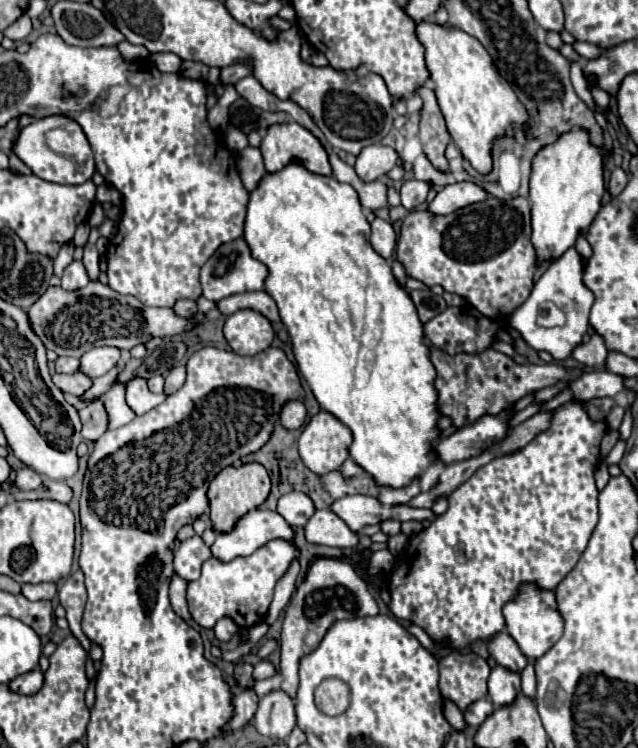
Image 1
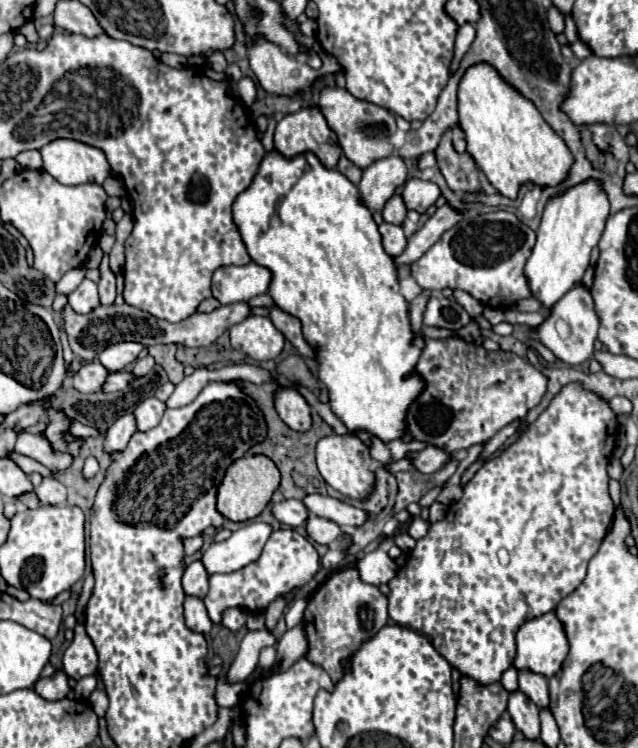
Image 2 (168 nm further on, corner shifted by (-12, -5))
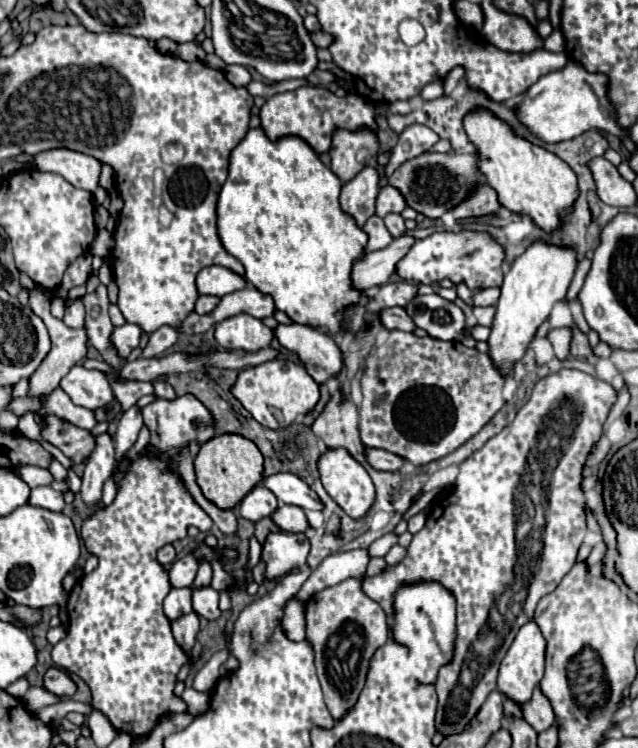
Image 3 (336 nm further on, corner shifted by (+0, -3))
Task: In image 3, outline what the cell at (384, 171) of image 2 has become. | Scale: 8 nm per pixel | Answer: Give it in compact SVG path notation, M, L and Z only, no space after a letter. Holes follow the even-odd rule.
M370 166L358 172L358 176L342 186L340 206L342 210L354 218L358 226L374 214L374 202L378 196L378 172Z

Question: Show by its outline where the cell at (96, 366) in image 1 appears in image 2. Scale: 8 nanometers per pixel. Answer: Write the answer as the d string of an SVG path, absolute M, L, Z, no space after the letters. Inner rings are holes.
M120 342L100 352L100 362L108 372L122 372L136 362L142 346L138 342Z

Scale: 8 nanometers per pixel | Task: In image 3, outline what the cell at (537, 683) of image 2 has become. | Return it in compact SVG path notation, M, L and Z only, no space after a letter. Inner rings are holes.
M538 686L534 688L532 700L530 700L528 704L524 704L522 714L524 714L524 720L526 720L536 732L548 730L548 728L554 724L554 720L556 720L554 710L552 710L552 706L550 706L550 700L540 692Z

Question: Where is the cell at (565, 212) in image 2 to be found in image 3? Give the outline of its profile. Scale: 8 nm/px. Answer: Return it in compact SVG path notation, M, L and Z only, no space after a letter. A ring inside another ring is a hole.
M534 242L520 254L512 268L506 272L504 282L500 286L500 298L496 304L494 322L490 326L488 356L492 366L502 374L502 378L510 378L518 360L524 358L530 342L534 340L538 328L548 318L552 306L566 298L568 286L572 282L576 270L576 254L572 248L548 246L544 242Z

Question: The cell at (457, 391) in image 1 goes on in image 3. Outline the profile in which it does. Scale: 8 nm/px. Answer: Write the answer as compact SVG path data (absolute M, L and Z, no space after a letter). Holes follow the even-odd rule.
M390 330L386 342L372 348L360 370L360 380L364 394L358 422L360 440L368 448L382 448L402 456L414 466L430 464L454 452L468 438L480 432L482 426L488 424L490 418L504 406L504 378L500 372L496 372L496 368L492 368L488 354L456 342L432 340L428 336L418 338L402 330Z

